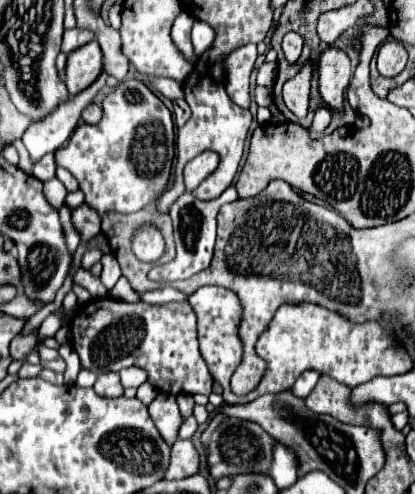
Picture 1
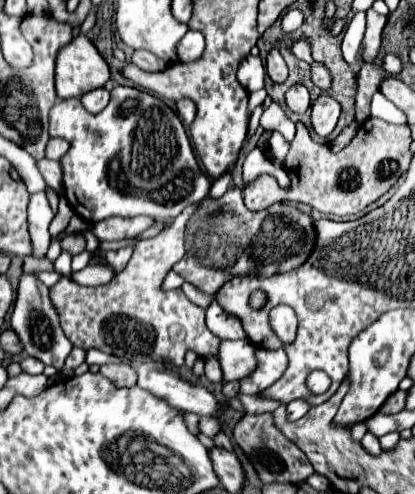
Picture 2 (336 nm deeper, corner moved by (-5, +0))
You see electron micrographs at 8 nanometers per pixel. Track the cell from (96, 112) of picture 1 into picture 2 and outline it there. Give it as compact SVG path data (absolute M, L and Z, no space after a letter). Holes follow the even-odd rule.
M96 88L96 90L92 90L92 92L86 92L80 100L82 100L82 106L84 106L88 112L98 114L100 110L106 108L108 98L110 98L108 90L104 90L104 88Z

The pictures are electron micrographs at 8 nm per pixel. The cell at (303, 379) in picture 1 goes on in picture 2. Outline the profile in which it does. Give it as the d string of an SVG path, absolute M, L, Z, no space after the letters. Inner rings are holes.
M302 399L291 401L289 404L286 404L288 419L292 422L302 418L310 409L310 405ZM304 404L304 406L302 406Z

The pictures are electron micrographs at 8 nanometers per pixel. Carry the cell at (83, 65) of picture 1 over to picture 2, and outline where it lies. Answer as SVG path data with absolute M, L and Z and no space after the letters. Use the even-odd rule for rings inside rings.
M76 36L56 56L56 94L58 98L78 98L110 78L110 68L96 46L84 36Z

